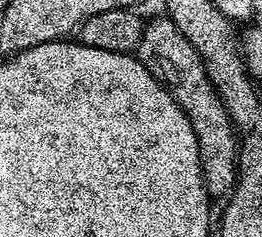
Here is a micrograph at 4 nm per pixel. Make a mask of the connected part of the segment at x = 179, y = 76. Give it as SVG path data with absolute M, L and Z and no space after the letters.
M149 20L146 23L135 55L145 69L173 95L175 102L187 114L199 142L201 172L205 175L205 188L210 197L228 197L239 175L239 136L225 104L207 78L207 70L191 42L179 34L172 20Z

